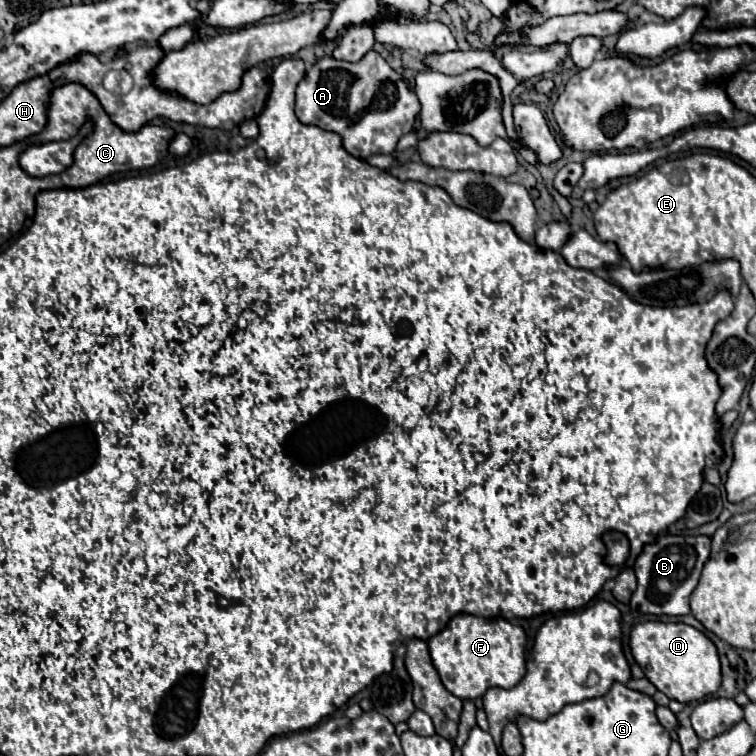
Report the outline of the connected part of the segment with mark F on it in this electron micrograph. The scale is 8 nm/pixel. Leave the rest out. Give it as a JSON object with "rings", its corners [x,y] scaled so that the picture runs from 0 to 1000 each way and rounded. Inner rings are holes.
{"rings":[[[604,812],[565,852],[586,907],[610,926],[628,926],[652,907],[679,910],[694,894],[694,849],[692,831],[665,817]]]}

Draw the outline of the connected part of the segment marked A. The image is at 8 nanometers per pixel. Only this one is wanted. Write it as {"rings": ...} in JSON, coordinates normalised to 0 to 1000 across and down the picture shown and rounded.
{"rings":[[[496,66],[485,69],[470,85],[427,74],[406,93],[393,114],[393,156],[401,164],[417,164],[448,177],[456,198],[480,212],[493,204],[517,204],[528,183],[546,172],[552,148],[554,130],[549,119]]]}

